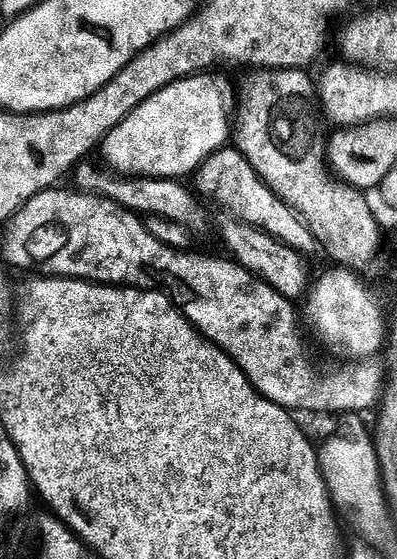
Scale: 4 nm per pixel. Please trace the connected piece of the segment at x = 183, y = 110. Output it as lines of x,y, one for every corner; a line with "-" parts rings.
209,74
191,75
175,81
165,89
155,93
129,114
121,124
106,135
101,151
106,162
124,177
174,178
192,175
200,163
222,149
231,136
231,118
227,116
225,94
218,82

